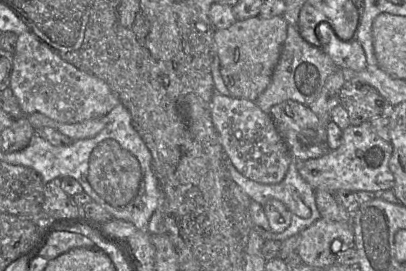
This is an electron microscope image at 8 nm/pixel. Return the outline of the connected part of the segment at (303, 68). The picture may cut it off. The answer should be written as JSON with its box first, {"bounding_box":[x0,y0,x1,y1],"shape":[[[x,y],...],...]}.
{"bounding_box":[255,24,339,114],"shape":[[[288,24],[287,37],[270,84],[257,97],[255,103],[267,114],[271,107],[286,100],[294,100],[305,106],[310,106],[318,98],[327,78],[338,69],[339,67],[321,48],[306,42],[297,28]]]}

